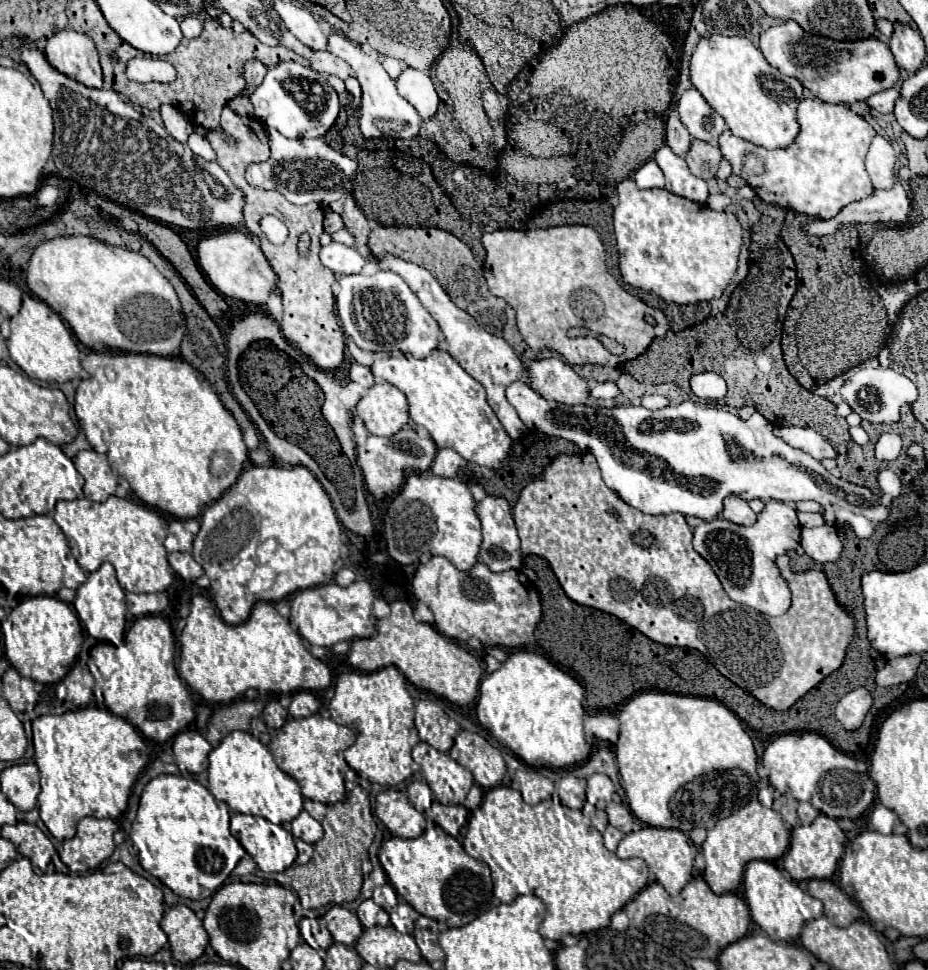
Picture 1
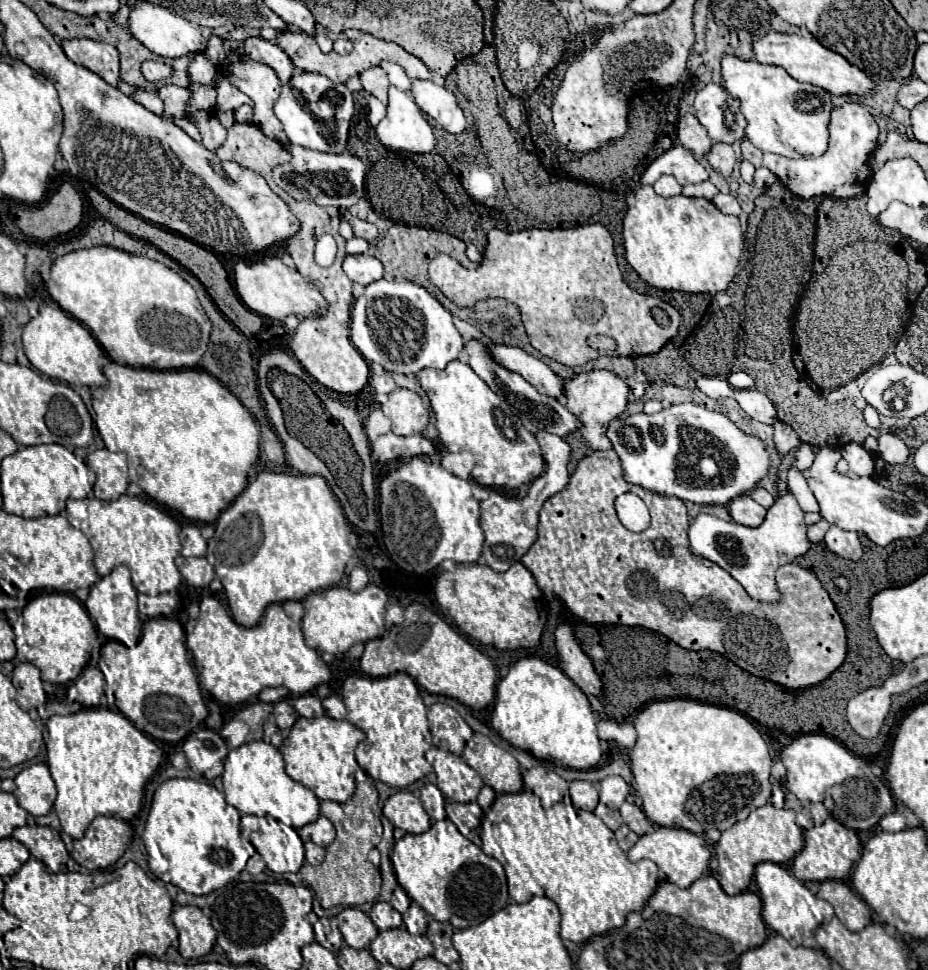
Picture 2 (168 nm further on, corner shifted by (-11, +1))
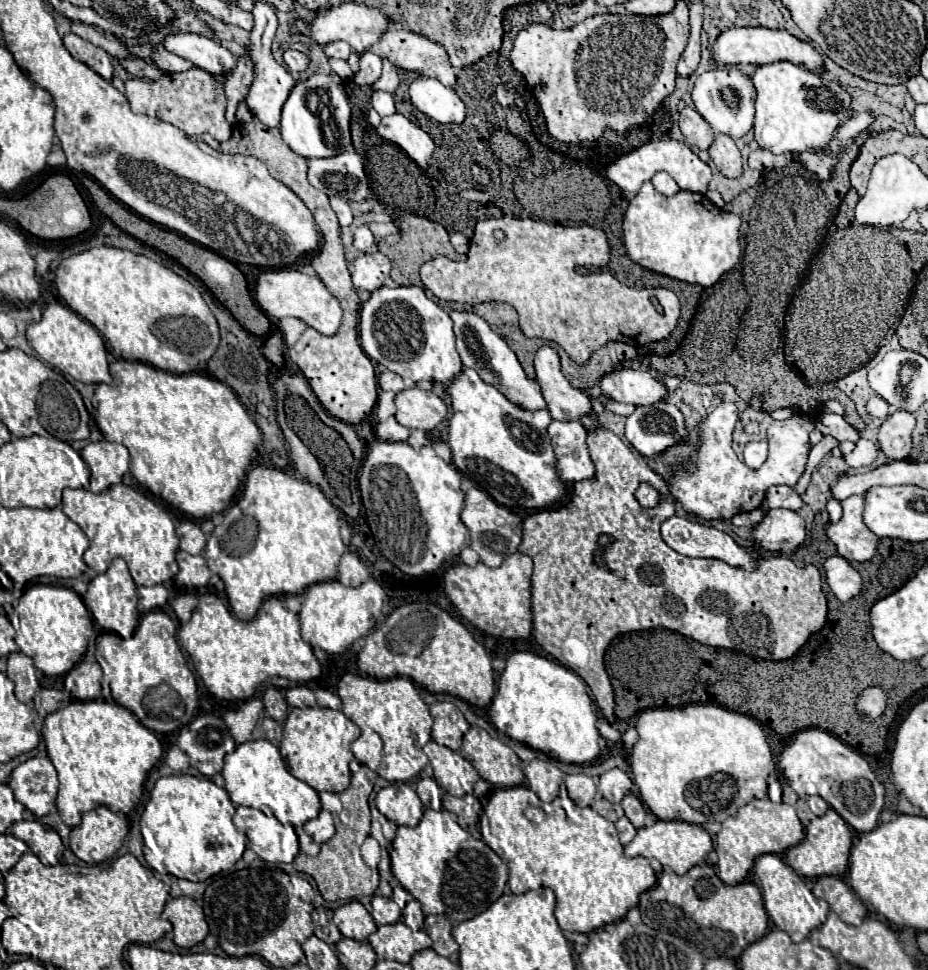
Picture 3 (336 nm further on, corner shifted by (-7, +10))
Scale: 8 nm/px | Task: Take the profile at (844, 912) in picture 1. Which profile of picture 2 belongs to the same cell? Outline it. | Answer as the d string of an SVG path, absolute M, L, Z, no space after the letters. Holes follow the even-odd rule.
M822 881L818 889L818 897L826 899L832 907L836 917L850 929L860 931L872 921L870 907L860 899L856 891L852 891L842 881Z

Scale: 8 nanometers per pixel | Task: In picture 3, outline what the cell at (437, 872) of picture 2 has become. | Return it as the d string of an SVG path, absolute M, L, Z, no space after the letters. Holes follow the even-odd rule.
M424 810L418 826L398 826L392 842L392 872L398 882L422 904L424 914L442 914L450 922L464 922L494 904L508 882L508 868L496 852L462 830L456 814Z

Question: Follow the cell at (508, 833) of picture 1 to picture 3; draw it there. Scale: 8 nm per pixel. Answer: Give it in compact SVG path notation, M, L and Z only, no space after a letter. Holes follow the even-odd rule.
M516 786L496 790L480 816L484 842L508 866L510 890L524 894L552 888L556 894L556 920L568 932L588 934L604 924L622 920L630 908L638 906L640 894L656 884L648 858L626 858L622 852L612 824L624 816L620 804L598 798L592 808L576 806L564 790L554 802L546 804L530 788Z

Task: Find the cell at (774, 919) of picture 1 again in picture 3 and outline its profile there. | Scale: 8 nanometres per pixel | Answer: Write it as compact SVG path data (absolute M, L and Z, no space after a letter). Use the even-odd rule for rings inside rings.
M762 854L756 860L754 868L756 874L756 883L761 890L764 898L764 908L770 916L770 920L784 932L790 934L792 942L802 942L808 938L808 934L818 928L826 916L828 916L828 902L816 898L804 880L776 854Z

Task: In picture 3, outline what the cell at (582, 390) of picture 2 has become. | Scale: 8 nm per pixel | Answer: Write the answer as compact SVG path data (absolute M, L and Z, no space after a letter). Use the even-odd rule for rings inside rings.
M621 368L600 380L602 394L634 406L652 406L668 396L668 388L649 371Z

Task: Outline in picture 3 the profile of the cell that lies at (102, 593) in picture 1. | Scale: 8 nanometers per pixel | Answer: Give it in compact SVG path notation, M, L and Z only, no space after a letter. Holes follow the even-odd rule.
M116 558L110 568L104 574L98 574L90 584L88 592L84 596L86 608L92 612L94 620L108 632L116 632L122 638L130 638L134 634L134 628L140 620L138 614L138 598L136 598L136 584L128 572L128 566L122 558Z

